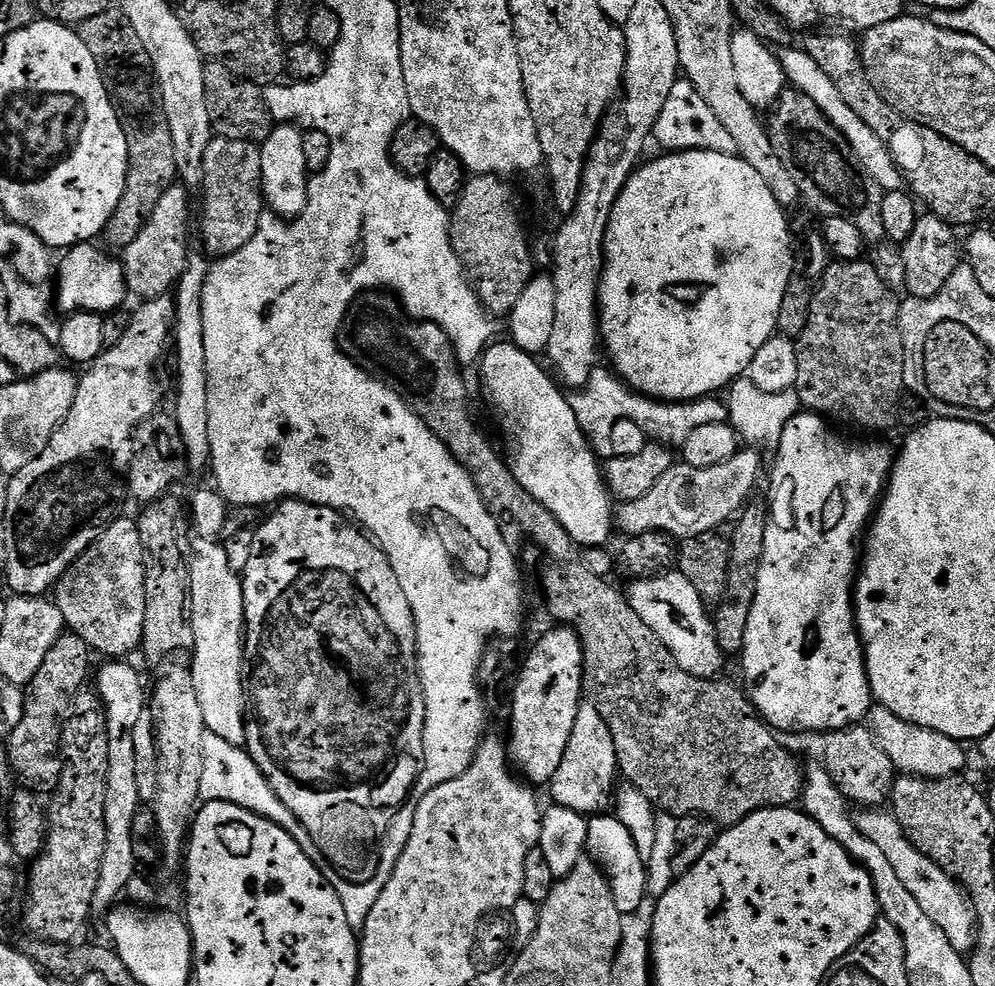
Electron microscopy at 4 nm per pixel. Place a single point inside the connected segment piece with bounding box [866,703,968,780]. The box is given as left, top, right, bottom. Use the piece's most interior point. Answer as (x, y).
(914, 751)

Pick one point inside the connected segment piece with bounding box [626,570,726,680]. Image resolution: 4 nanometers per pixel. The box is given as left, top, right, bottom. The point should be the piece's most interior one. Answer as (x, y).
(668, 604)

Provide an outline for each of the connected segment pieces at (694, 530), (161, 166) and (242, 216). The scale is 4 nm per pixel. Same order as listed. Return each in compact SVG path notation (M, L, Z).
M737 450L726 462L718 466L690 466L683 462L673 463L666 474L654 485L650 494L645 494L629 504L620 504L614 520L624 531L625 537L646 534L647 532L666 532L673 538L687 538L715 532L727 525L749 503L756 479L760 476L760 456L756 450Z
M109 10L98 14L98 18L86 18L86 22L78 25L78 31L82 42L86 42L86 50L90 50L90 54L94 54L94 62L98 62L98 70L118 114L118 122L126 134L126 186L102 233L103 239L108 239L109 249L123 250L130 246L130 242L134 242L134 238L138 238L138 234L142 234L142 226L146 226L150 214L154 214L158 198L166 194L171 184L177 183L174 137L170 134L170 122L166 122L166 110L162 106L154 62L150 62L146 46L142 46L134 26L130 26L130 18L126 18L119 10Z
M225 136L213 138L210 146L206 146L203 192L204 217L200 220L203 247L216 258L242 250L246 242L256 237L260 219L266 210L259 147L245 140L231 140Z

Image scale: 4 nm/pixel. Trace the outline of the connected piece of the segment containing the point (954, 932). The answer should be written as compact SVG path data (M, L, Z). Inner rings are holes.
M860 808L853 815L852 821L858 830L862 830L863 836L871 838L879 848L886 853L886 859L890 866L894 866L902 886L910 890L911 896L918 901L918 906L922 906L926 918L950 938L950 946L962 954L971 953L976 947L976 914L972 911L972 901L959 883L942 866L935 864L922 850L910 842L910 838L902 830L902 826L888 810L877 810L876 808ZM884 811L884 812L880 812Z

